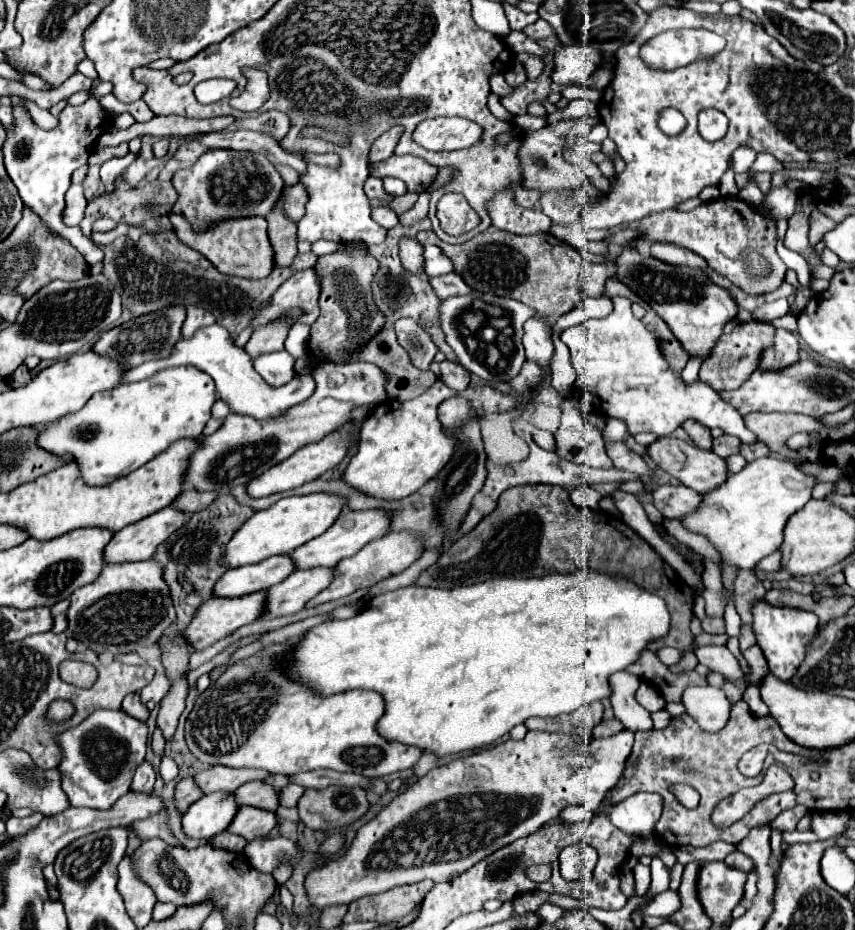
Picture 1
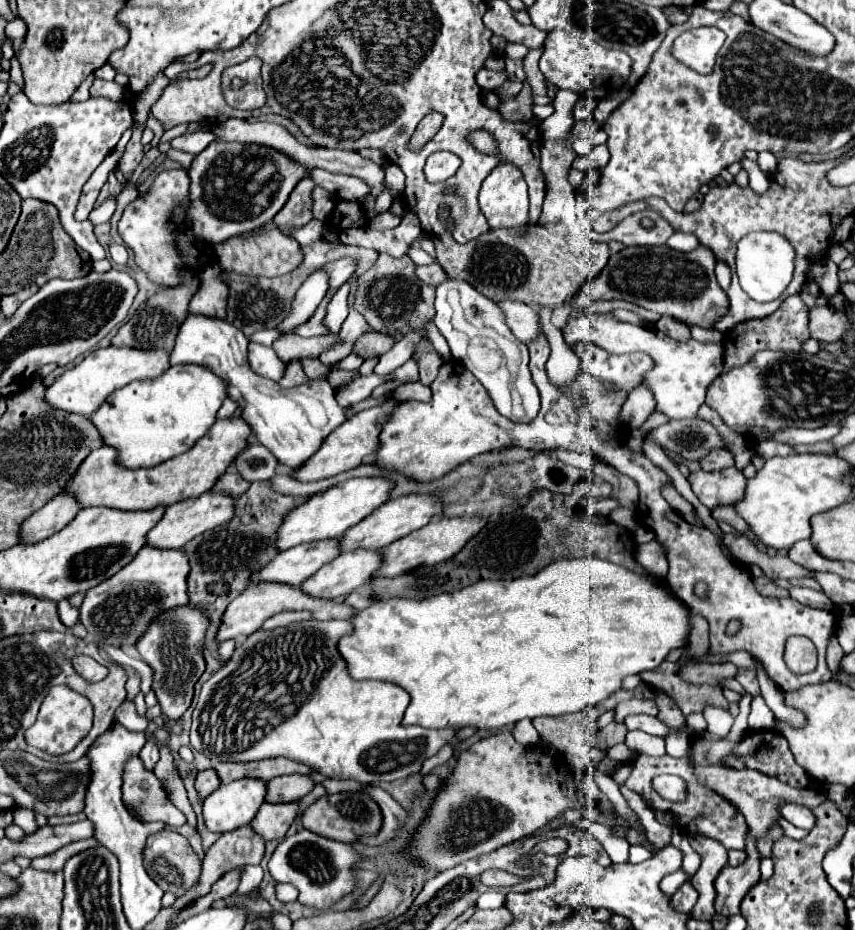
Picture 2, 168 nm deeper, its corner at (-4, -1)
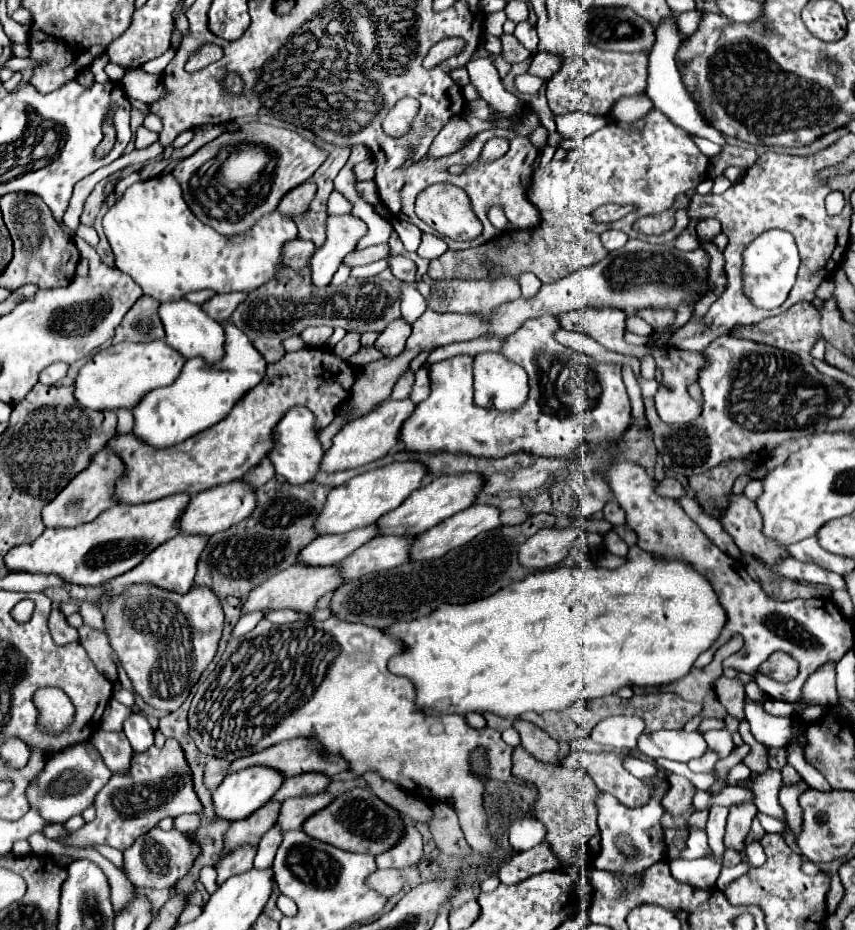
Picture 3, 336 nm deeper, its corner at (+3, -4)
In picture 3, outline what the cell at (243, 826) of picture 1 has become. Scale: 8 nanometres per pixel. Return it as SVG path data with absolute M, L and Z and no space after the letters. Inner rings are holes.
M321 792L315 796L299 796L299 798L289 798L281 806L281 814L277 818L277 824L281 830L297 830L303 826L303 822L313 816L315 812L323 810L325 806L331 804L335 796Z

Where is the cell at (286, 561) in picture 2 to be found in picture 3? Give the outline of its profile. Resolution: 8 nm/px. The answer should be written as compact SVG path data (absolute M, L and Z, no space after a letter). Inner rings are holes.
M377 524L351 530L349 534L323 534L317 540L313 540L305 552L301 552L299 562L309 562L309 564L339 564L345 560L351 552L355 552L359 546L365 542L373 540L379 536Z

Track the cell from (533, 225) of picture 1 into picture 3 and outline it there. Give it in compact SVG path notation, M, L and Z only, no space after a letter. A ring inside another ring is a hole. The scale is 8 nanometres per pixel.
M491 208L487 216L489 216L491 224L493 224L495 228L499 228L499 230L505 230L505 228L507 228L507 224L509 224L509 220L505 218L505 214L503 214L503 210L501 210L501 208Z

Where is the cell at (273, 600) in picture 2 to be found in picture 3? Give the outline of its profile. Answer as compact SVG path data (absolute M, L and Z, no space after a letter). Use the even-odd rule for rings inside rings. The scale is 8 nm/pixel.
M295 564L279 574L275 574L273 578L269 578L267 582L263 582L261 586L257 586L253 590L253 594L249 594L249 600L245 602L245 614L253 612L253 610L279 610L279 608L289 608L289 610L301 610L305 614L311 614L315 610L315 602L327 594L333 592L335 588L339 588L343 584L339 568L337 566L307 566L307 564Z

